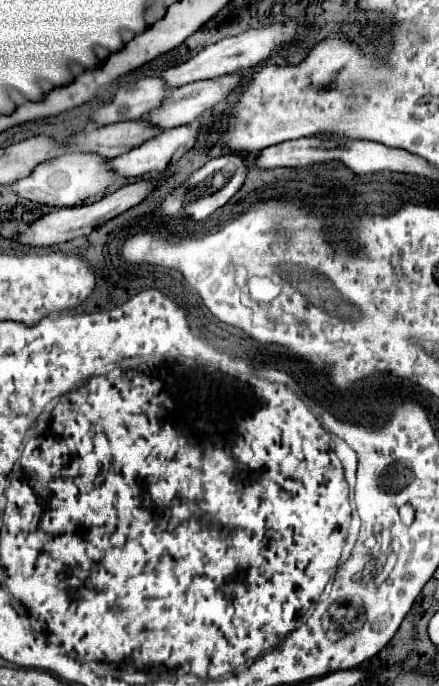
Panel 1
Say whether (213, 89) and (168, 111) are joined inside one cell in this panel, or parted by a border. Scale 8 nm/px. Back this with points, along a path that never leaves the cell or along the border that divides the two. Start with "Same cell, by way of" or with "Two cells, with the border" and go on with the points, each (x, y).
Same cell, by way of (186, 104)

